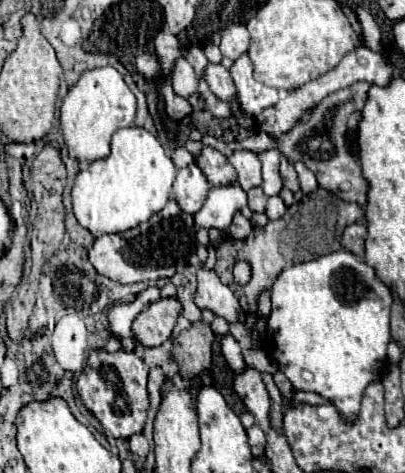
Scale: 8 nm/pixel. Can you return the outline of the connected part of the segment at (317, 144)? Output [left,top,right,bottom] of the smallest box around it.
[275,83,369,207]

